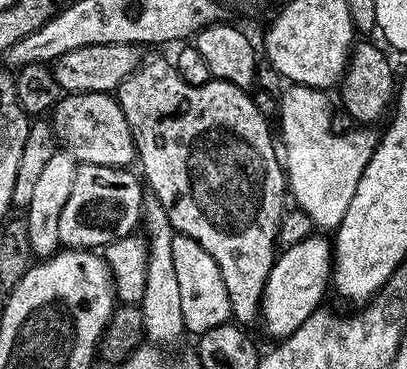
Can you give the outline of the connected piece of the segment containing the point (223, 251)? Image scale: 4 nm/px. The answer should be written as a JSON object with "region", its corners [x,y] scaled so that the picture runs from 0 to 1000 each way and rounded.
{"region":[[[359,160],[290,233],[283,257],[287,279],[297,285],[302,309],[312,320],[312,341],[327,366],[327,385],[337,396],[334,431],[342,444],[346,434],[349,458],[344,455],[344,463],[351,469],[354,491],[371,523],[398,550],[428,631],[479,645],[479,656],[489,656],[489,667],[499,667],[499,678],[509,678],[509,688],[518,688],[518,699],[528,699],[528,710],[548,743],[548,764],[558,764],[558,797],[568,808],[568,840],[572,843],[570,864],[592,883],[634,875],[651,767],[666,743],[671,707],[686,683],[681,615],[690,607],[695,566],[703,561],[703,556],[698,558],[700,542],[705,553],[705,480],[693,436],[686,431],[686,401],[676,388],[673,360],[671,369],[661,360],[661,336],[651,328],[649,309],[631,295],[629,276],[612,263],[614,252],[604,241],[577,233],[568,222],[526,214],[511,217],[499,233],[469,233],[469,222],[450,222],[432,182],[418,165],[413,173],[405,163]]]}

